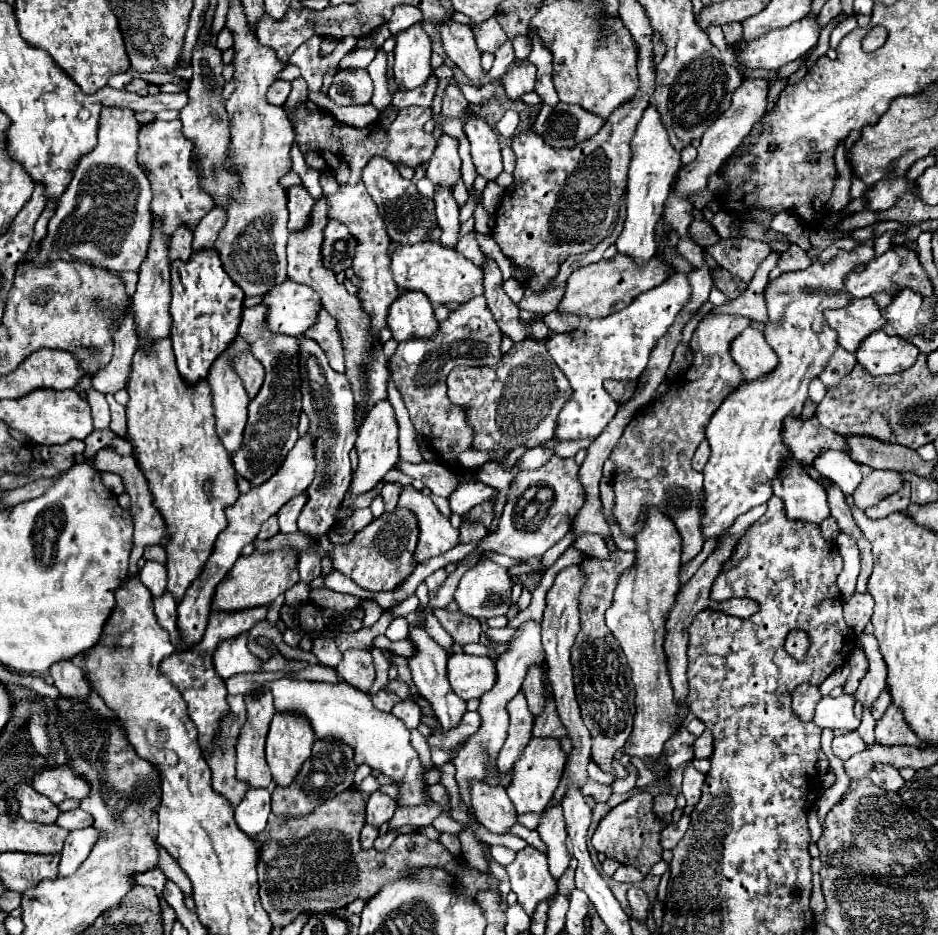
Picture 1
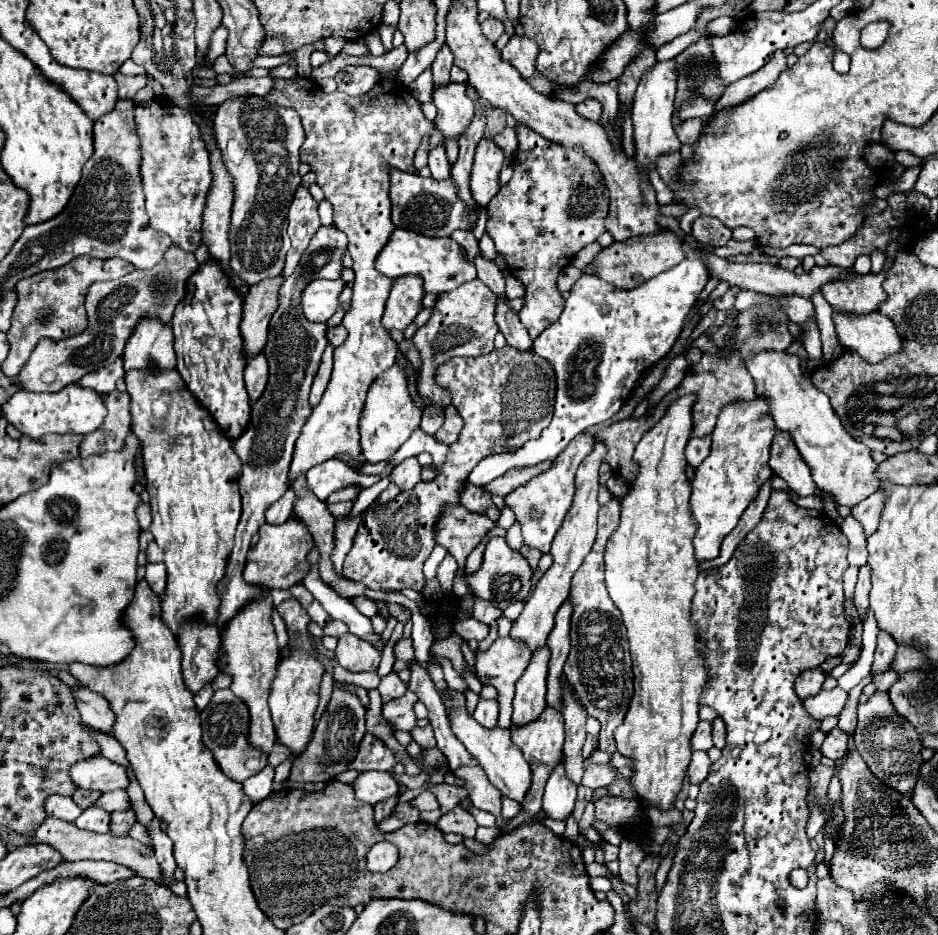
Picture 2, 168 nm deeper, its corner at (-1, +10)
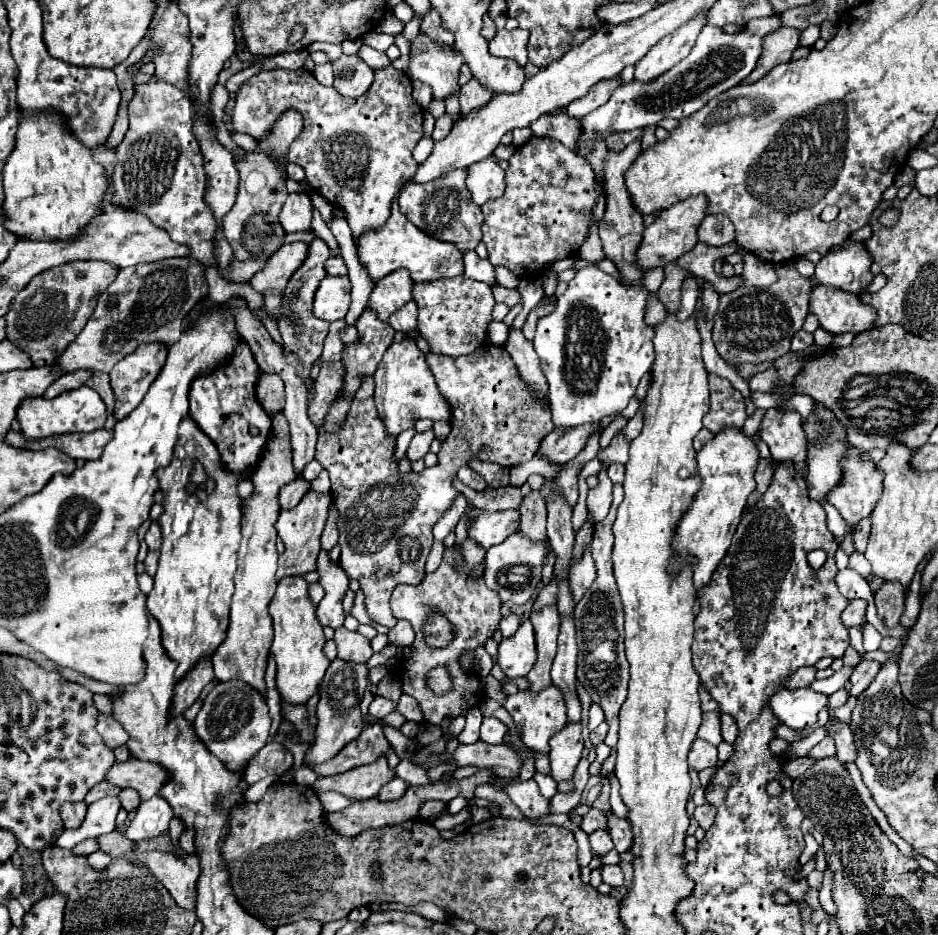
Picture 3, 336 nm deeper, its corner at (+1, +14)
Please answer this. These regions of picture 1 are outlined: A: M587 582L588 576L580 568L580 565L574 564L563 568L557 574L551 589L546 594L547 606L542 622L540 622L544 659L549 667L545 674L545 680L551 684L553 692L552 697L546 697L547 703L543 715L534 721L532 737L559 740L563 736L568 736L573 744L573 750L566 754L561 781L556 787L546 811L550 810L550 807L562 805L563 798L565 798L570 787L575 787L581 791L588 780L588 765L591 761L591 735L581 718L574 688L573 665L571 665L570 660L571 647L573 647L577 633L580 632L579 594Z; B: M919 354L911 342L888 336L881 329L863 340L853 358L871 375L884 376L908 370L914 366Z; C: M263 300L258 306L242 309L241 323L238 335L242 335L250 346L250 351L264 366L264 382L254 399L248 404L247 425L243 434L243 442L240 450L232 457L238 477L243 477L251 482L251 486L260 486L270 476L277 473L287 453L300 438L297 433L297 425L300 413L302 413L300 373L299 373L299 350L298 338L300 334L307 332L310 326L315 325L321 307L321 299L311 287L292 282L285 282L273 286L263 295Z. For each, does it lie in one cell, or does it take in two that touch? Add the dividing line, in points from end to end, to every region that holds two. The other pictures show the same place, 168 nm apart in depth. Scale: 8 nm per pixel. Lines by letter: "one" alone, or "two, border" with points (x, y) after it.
A: two, border (551, 697), (558, 718), (568, 735)
B: one
C: two, border (260, 304), (265, 308), (263, 324), (270, 331), (296, 337)

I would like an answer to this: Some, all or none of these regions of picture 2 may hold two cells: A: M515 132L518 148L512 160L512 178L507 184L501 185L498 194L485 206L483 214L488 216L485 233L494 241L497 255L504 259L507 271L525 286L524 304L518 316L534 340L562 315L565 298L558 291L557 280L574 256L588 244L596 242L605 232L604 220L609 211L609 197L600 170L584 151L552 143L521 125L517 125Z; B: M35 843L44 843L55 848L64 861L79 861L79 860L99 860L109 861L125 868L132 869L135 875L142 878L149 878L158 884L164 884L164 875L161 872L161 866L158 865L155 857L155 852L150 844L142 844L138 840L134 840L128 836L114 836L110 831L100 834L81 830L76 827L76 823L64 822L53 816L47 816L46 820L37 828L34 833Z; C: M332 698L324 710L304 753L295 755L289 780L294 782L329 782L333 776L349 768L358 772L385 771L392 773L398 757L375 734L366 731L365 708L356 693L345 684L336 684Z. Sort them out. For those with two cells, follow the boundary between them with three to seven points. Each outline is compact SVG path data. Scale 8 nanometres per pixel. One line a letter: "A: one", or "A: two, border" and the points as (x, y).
A: one
B: one
C: two, border (366, 731), (359, 741), (355, 757), (350, 762), (350, 767)

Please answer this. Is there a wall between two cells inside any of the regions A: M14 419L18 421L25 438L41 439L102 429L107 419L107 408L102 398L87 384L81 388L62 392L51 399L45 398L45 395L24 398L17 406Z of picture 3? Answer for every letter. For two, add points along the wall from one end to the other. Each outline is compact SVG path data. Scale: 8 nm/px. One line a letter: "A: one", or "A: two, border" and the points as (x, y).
A: one

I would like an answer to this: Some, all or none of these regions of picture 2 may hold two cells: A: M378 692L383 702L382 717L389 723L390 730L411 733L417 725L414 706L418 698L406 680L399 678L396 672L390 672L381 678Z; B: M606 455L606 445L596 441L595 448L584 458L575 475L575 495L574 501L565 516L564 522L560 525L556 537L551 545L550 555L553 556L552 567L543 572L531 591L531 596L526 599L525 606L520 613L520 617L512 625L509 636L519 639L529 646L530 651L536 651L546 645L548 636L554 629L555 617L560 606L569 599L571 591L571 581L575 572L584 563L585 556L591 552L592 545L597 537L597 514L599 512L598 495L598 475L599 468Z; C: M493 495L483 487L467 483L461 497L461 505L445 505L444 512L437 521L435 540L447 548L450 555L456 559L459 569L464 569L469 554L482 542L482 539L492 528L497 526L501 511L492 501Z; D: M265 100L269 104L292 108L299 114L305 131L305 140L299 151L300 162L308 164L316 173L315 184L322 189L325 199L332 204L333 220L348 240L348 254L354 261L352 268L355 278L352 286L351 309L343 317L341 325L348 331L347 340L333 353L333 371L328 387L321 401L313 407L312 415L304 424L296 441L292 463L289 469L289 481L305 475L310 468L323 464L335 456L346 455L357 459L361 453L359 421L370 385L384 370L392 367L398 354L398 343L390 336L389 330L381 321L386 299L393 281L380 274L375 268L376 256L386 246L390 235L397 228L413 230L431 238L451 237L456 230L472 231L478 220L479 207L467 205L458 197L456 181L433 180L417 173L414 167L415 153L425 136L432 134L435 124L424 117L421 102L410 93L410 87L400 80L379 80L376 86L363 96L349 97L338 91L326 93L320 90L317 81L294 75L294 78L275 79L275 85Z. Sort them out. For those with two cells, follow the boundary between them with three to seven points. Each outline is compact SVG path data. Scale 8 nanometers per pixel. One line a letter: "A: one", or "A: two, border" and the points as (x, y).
A: two, border (407, 686), (402, 695), (383, 703)
B: one
C: two, border (460, 505), (463, 505), (469, 511), (478, 511), (496, 521)
D: two, border (416, 173), (395, 168), (389, 173), (390, 219), (395, 226)

